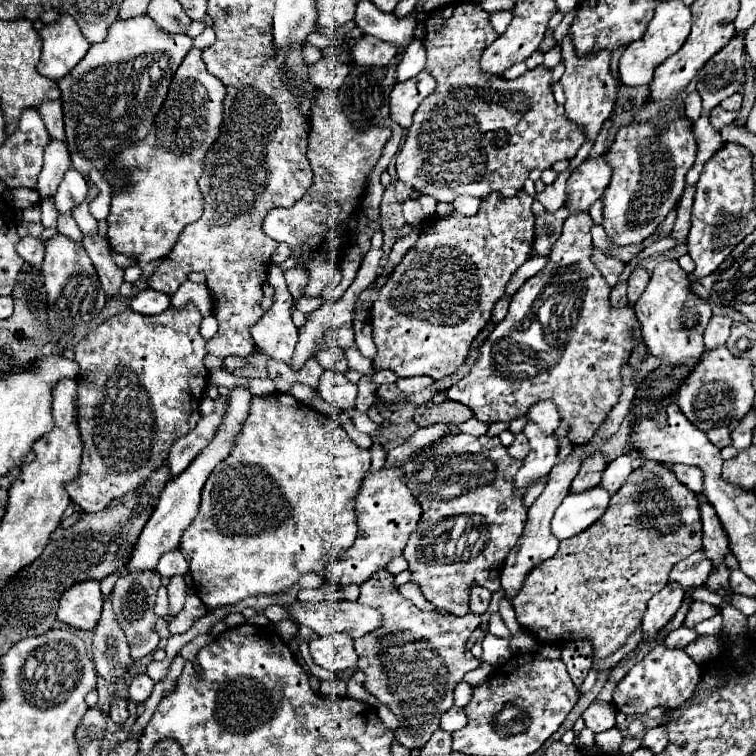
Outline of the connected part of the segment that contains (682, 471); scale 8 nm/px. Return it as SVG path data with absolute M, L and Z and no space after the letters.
M674 465L672 471L676 473L678 481L684 483L690 491L696 495L702 493L702 483L704 483L704 473L698 467L688 467L688 465Z

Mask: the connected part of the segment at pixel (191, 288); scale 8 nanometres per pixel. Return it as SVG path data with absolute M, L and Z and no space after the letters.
M186 281L180 285L180 289L172 295L172 307L182 309L186 303L194 303L200 309L202 317L208 317L212 313L212 297L204 283Z

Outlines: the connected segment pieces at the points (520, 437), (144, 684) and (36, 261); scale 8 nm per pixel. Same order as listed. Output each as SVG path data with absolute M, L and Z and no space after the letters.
M518 433L518 435L516 435L514 443L508 447L508 453L510 453L514 459L526 457L526 453L528 453L528 439L526 439L524 433Z
M138 673L138 675L134 675L134 679L132 679L132 683L130 683L128 699L130 699L132 703L140 705L140 703L144 703L144 701L150 697L152 687L154 687L154 681L152 681L146 673Z
M22 237L16 245L16 251L20 253L20 257L24 261L28 261L34 267L40 267L40 263L44 259L44 243L34 237Z

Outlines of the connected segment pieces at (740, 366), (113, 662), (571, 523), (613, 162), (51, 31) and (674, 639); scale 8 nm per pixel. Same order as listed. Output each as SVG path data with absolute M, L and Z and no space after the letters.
M726 347L702 353L700 363L680 385L676 399L684 415L702 431L710 431L714 427L728 427L732 421L740 421L750 411L752 401L752 361L734 357Z
M108 599L104 601L102 617L94 629L92 655L94 655L98 673L106 681L118 681L128 669L128 665L132 663L128 641L114 617L114 611Z
M594 487L584 493L566 495L566 499L556 509L550 529L556 535L556 539L568 539L590 527L600 515L606 511L610 501L608 491L602 487Z
M674 121L668 129L652 129L632 123L616 133L606 159L612 167L610 185L604 191L602 227L612 247L638 245L650 237L684 191L684 175L696 157L696 139L690 121Z
M62 15L60 21L46 25L40 35L42 57L36 69L52 81L68 75L68 71L72 71L72 67L76 67L76 63L80 63L90 49L90 43L84 39L70 15Z
M680 625L678 629L670 631L666 637L664 637L664 645L670 647L670 649L684 649L688 643L696 641L698 633L692 629L692 627L686 627L686 625Z

